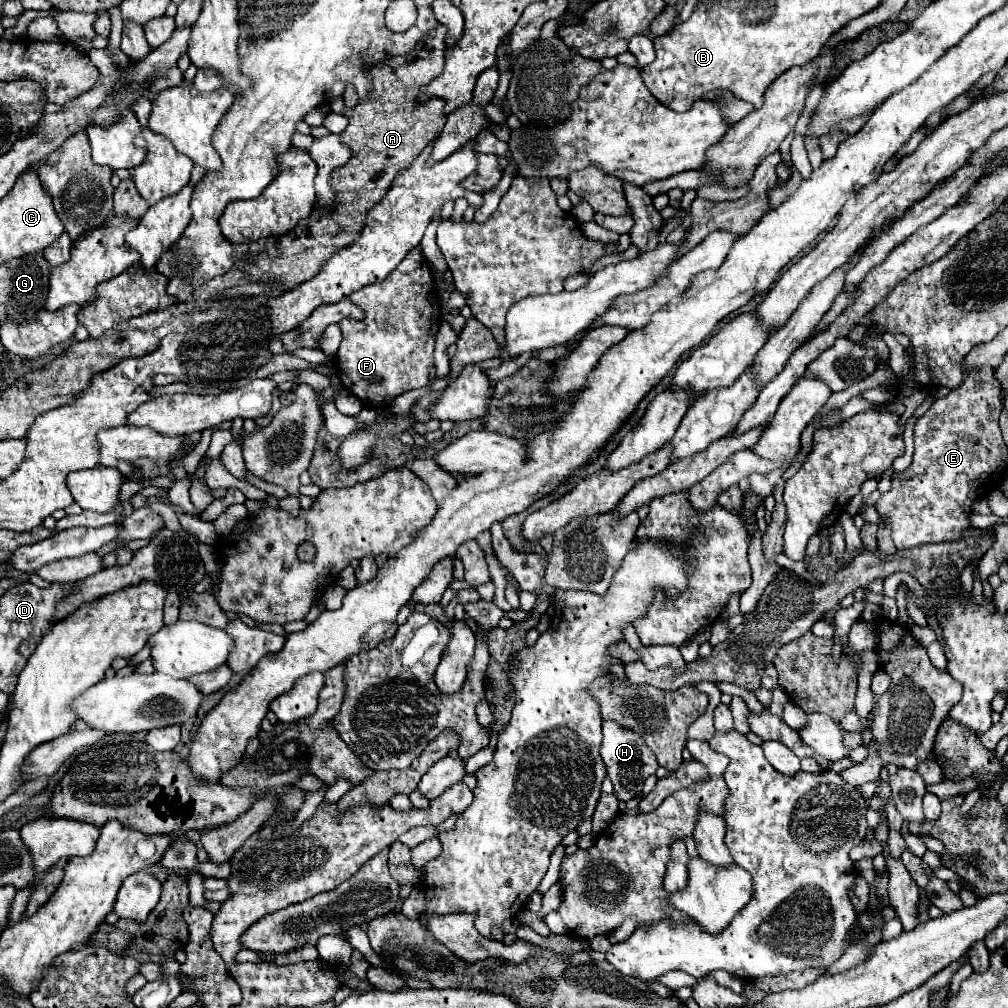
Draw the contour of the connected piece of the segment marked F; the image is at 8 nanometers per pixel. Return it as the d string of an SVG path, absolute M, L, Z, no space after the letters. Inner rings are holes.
M412 248L408 256L396 266L396 270L378 284L368 284L358 292L352 292L348 298L352 304L364 310L362 320L344 318L340 322L342 342L336 352L336 370L348 392L358 396L366 406L386 408L396 396L414 390L426 388L430 384L430 368L432 368L432 352L434 338L440 324L440 298L438 298L436 280L430 272L430 266L422 254L422 248Z

